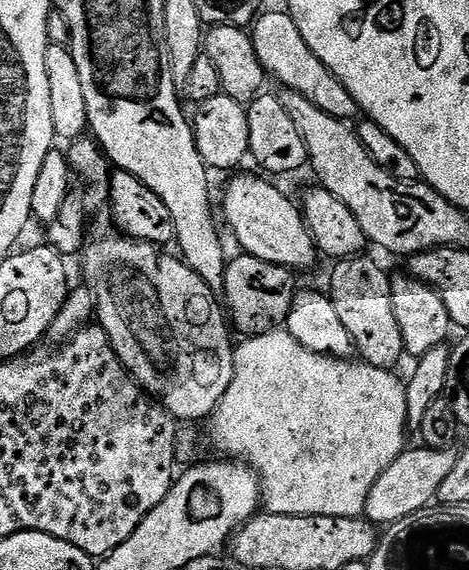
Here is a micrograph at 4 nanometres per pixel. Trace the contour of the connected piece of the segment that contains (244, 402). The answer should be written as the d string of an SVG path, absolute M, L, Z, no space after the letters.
M279 327L264 335L245 338L234 350L234 374L232 383L228 383L228 391L215 407L212 420L209 422L210 433L214 436L214 445L219 454L230 459L241 459L258 474L262 483L265 512L276 515L300 515L301 517L362 517L366 512L368 493L372 485L388 467L407 448L406 429L410 425L408 419L408 399L406 398L406 381L398 378L397 372L388 369L377 369L361 359L343 359L320 355L316 351L308 351L304 343L296 343L285 328Z

